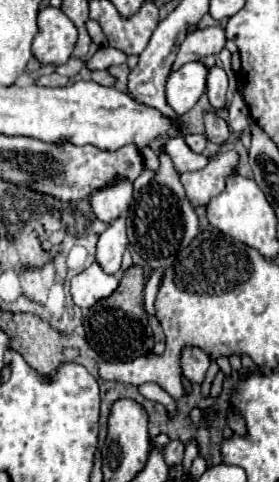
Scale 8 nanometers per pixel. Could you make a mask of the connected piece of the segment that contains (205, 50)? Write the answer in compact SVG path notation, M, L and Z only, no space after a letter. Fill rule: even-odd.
M206 27L206 29L190 31L184 43L180 45L176 65L172 65L172 71L180 69L188 61L202 61L206 55L220 53L224 43L226 43L226 35L224 35L224 29L220 27Z

